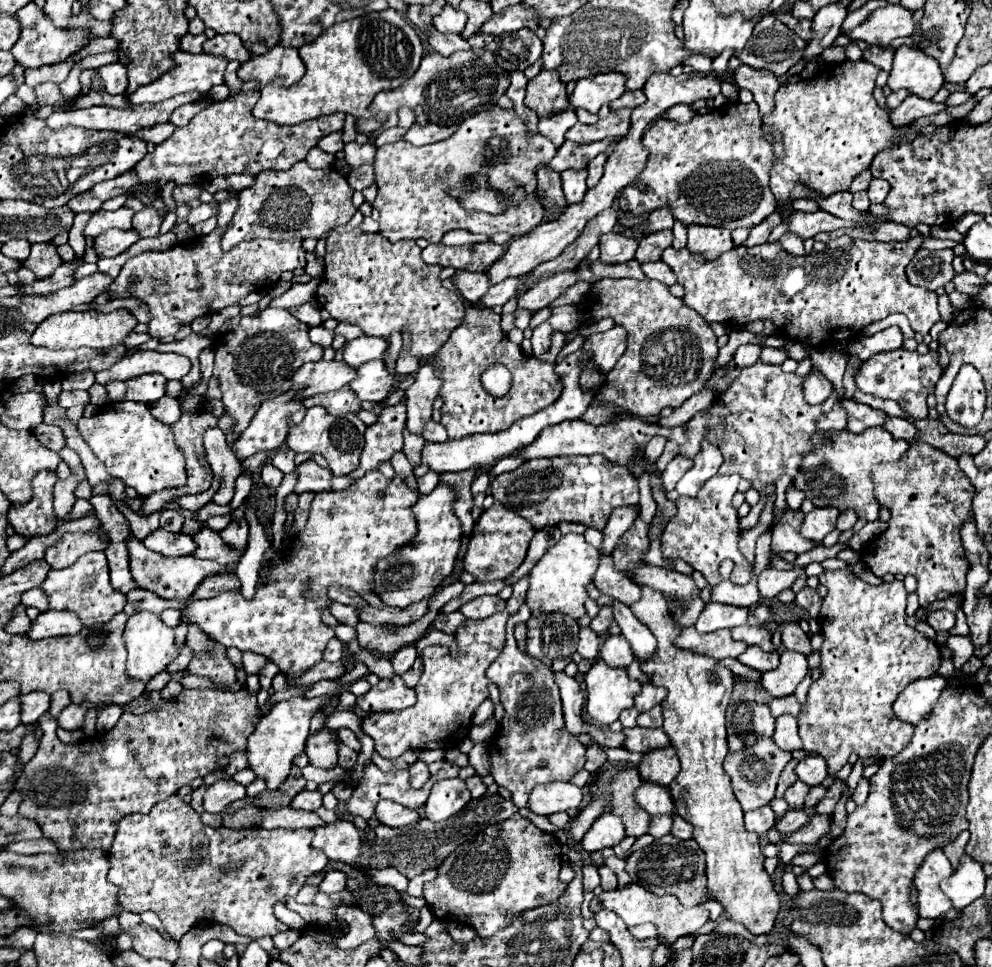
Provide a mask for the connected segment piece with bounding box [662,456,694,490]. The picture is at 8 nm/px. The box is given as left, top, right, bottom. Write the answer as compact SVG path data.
M676 456L668 466L666 466L666 470L662 472L662 482L664 482L664 488L666 490L674 490L674 486L676 486L676 482L692 468L692 460L690 458L686 458L686 456Z

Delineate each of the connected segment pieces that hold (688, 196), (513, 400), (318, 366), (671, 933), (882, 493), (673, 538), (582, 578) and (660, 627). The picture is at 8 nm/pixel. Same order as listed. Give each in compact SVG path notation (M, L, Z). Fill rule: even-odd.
M732 102L724 104L722 108L716 108L714 112L696 112L696 116L692 116L692 120L684 124L658 118L644 134L644 146L650 152L644 172L638 176L636 184L622 190L622 194L630 202L630 214L634 216L642 216L646 212L650 214L658 208L672 208L674 220L682 222L684 226L698 224L736 230L758 226L778 208L776 198L772 196L772 190L768 186L774 152L772 146L766 142L764 134L760 132L760 116L756 102Z
M468 306L464 324L452 332L450 340L440 348L432 362L442 368L442 424L448 432L448 438L508 430L516 420L532 416L554 404L564 388L560 376L554 372L554 366L544 364L534 356L526 356L520 346L512 344L500 328L500 316L488 308L478 310L474 306ZM492 364L504 364L512 372L512 386L506 396L496 398L488 394L480 382L482 372Z
M308 362L294 374L294 384L306 384L304 396L314 396L326 390L338 390L356 378L356 370L346 362Z
M615 855L606 859L606 866L610 866L618 879L618 888L614 892L602 892L600 896L594 896L590 902L590 910L598 912L602 908L614 910L616 914L622 916L624 922L628 922L628 926L636 926L642 922L652 922L658 928L658 944L674 944L680 936L690 936L694 934L706 920L708 920L708 910L694 906L694 908L686 908L678 902L676 896L656 896L644 888L640 888L636 882L630 880L630 876L625 871L625 860L616 858Z
M912 444L908 452L896 464L876 464L872 468L872 482L874 482L874 496L880 506L890 510L888 528L870 544L862 548L862 562L872 570L874 576L882 578L884 574L912 574L918 582L916 594L920 598L920 606L928 608L936 594L946 592L960 592L966 588L966 574L970 570L966 550L962 546L960 528L964 522L972 520L972 496L974 488L970 480L960 472L958 460L946 456L944 452L936 452L928 448L928 444Z
M716 474L704 484L704 488L700 488L698 496L694 498L678 496L676 500L678 514L668 522L660 538L662 552L666 558L688 562L712 586L722 582L718 566L726 558L734 562L734 570L730 574L732 584L748 584L750 580L750 564L738 550L738 512L732 506L732 496L736 494L738 482L740 482L740 476L736 474Z
M566 534L562 536L554 546L546 550L546 554L540 558L540 562L530 572L530 586L526 594L526 604L532 612L532 616L538 616L540 612L562 612L572 618L580 618L586 614L584 600L588 598L586 584L592 582L596 570L598 570L600 554L594 546L584 542L582 534Z
M640 586L640 590L642 596L630 606L630 610L658 640L654 656L640 662L640 668L650 676L652 684L668 690L668 696L662 704L662 730L668 734L670 746L676 748L680 758L680 772L668 786L670 796L676 804L676 812L694 826L694 840L706 854L708 898L720 902L724 914L730 920L740 922L754 936L768 934L774 928L780 910L780 896L764 870L764 856L760 852L758 836L746 832L742 808L734 798L728 774L722 768L722 762L728 754L724 712L732 694L732 672L714 658L674 646L680 626L672 618L670 600L666 600L662 592L648 586Z

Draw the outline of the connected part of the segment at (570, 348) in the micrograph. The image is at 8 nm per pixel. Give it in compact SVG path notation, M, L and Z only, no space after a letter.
M577 336L576 338L572 339L572 341L567 342L558 354L556 358L556 364L560 363L566 356L568 356L568 354L571 354L582 348L584 342L585 338L582 336Z

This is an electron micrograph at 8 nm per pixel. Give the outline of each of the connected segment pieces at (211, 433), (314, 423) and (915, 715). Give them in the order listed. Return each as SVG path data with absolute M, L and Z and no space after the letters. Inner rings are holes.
M210 428L204 432L204 448L206 448L210 468L222 480L214 496L214 502L220 506L230 504L234 496L234 482L242 474L242 464L236 458L236 454L226 446L226 440L220 428Z
M314 406L308 408L304 420L300 424L292 424L290 422L290 430L288 430L288 438L286 444L288 448L292 448L294 452L316 452L322 454L334 476L346 476L352 470L358 468L360 462L360 452L364 446L364 422L356 416L356 414L348 414L348 416L332 416L326 412L326 408L322 406Z
M940 674L910 682L894 702L896 716L904 722L918 724L924 716L928 716L928 712L932 712L932 706L940 698L946 684L946 678Z

